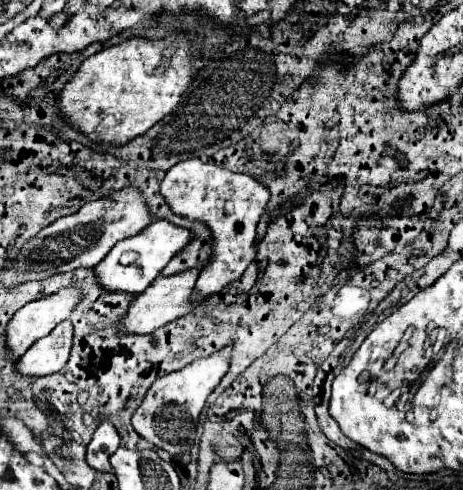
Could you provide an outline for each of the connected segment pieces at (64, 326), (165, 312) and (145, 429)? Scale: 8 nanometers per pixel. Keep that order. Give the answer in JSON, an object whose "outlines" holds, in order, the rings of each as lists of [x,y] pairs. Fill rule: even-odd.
{"outlines":[[[[64,320],[46,338],[40,338],[30,346],[30,350],[16,362],[16,372],[30,378],[60,372],[70,358],[70,348],[72,326]]],[[[204,264],[196,266],[194,270],[186,270],[182,274],[174,274],[174,276],[168,276],[168,278],[158,276],[142,294],[134,296],[126,314],[122,316],[118,330],[122,334],[150,334],[156,328],[162,328],[164,324],[188,314],[194,306],[200,304],[200,302],[190,302],[190,296],[192,296],[192,290],[194,290],[194,284],[196,284],[196,278],[198,278],[198,272],[200,272],[202,266]]],[[[226,346],[226,350],[218,354],[212,354],[210,358],[198,358],[186,368],[158,378],[150,386],[142,404],[132,416],[134,430],[144,440],[152,442],[156,448],[166,450],[172,458],[184,454],[194,444],[198,414],[204,408],[204,402],[210,396],[210,392],[218,386],[222,376],[228,372],[228,366],[230,366],[230,346]]]]}

